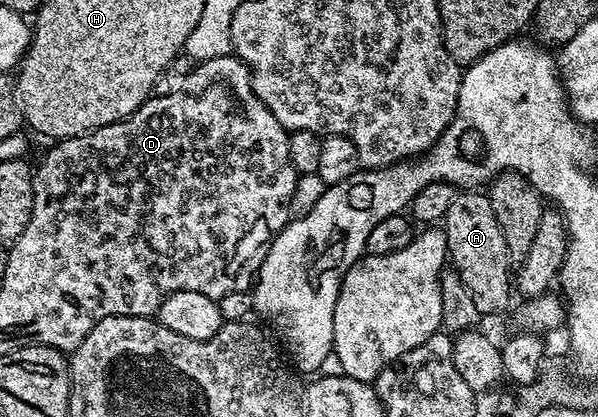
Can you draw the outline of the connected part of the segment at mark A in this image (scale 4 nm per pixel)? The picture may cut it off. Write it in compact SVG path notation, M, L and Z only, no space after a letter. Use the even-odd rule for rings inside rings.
M481 191L458 192L455 203L447 207L443 232L448 260L463 279L477 310L483 315L503 312L509 305L509 293L511 297L511 262L488 196Z

